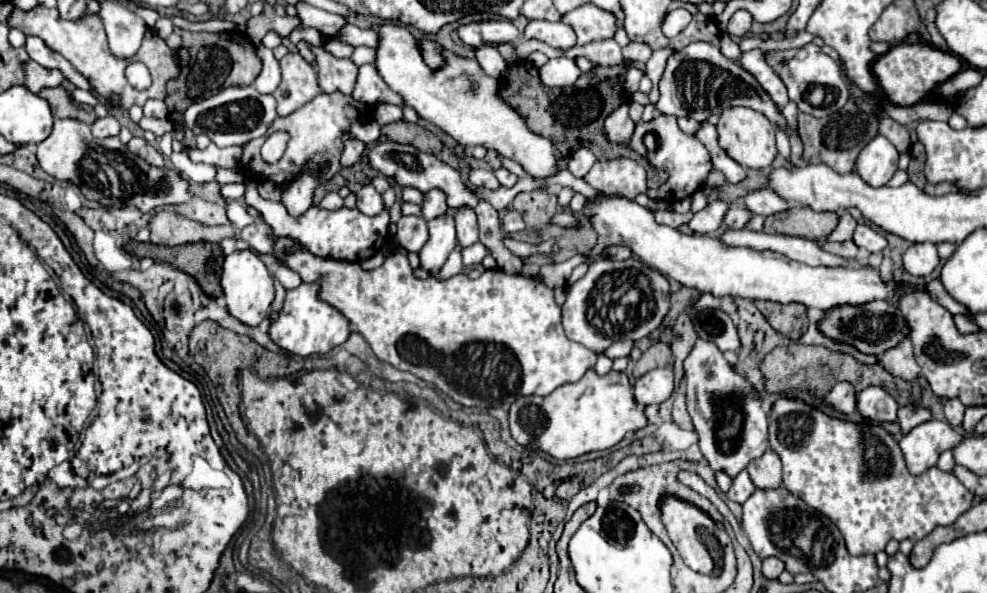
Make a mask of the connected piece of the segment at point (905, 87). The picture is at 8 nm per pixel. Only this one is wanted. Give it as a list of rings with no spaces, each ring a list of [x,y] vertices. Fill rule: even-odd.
[[[896,44],[886,54],[880,54],[872,62],[872,72],[878,86],[884,90],[888,100],[896,106],[912,106],[922,102],[930,92],[934,92],[942,82],[960,72],[958,56],[942,52],[932,44]]]

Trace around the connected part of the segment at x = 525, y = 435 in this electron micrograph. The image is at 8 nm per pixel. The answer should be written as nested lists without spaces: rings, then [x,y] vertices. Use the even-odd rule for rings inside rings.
[[[592,368],[578,382],[564,384],[548,396],[516,398],[508,412],[510,434],[522,446],[540,448],[552,458],[568,460],[594,450],[606,450],[618,444],[626,432],[646,426],[646,416],[638,410],[634,388],[624,372],[608,372],[598,376]]]

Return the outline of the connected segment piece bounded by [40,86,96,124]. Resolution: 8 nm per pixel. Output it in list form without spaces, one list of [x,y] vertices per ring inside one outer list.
[[[58,86],[58,88],[44,88],[40,92],[40,96],[44,100],[48,100],[48,104],[52,108],[52,114],[56,118],[74,118],[74,120],[80,120],[84,124],[92,124],[96,120],[94,110],[92,108],[88,108],[88,110],[80,108],[62,86]]]

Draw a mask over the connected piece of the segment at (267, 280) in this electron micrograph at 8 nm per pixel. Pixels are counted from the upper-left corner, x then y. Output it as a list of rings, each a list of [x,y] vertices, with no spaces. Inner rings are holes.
[[[244,250],[244,252],[232,252],[230,256],[226,256],[222,264],[220,286],[226,298],[228,312],[242,324],[258,326],[262,320],[268,318],[270,304],[274,300],[274,284],[272,284],[272,276],[268,268],[264,266],[264,262],[260,260],[256,252]]]

